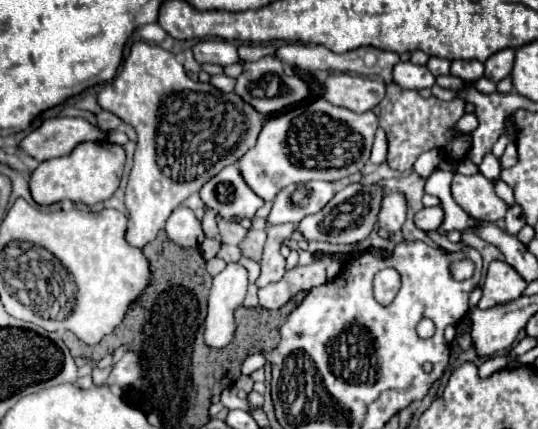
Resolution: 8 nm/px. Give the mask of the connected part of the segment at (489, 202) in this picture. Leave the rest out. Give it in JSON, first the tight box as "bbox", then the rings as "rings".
{"bbox":[452,175,508,221],"rings":[[[454,175],[452,179],[454,201],[470,215],[482,221],[498,221],[506,215],[508,205],[496,195],[494,185],[482,175]]]}

